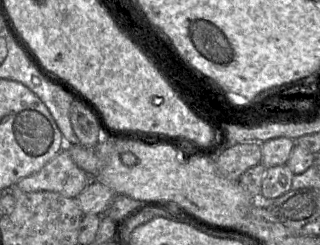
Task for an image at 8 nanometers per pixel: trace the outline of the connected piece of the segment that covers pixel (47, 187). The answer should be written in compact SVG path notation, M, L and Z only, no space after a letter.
M62 149L38 172L17 182L24 192L51 191L68 198L77 198L92 178L72 160L67 149Z

